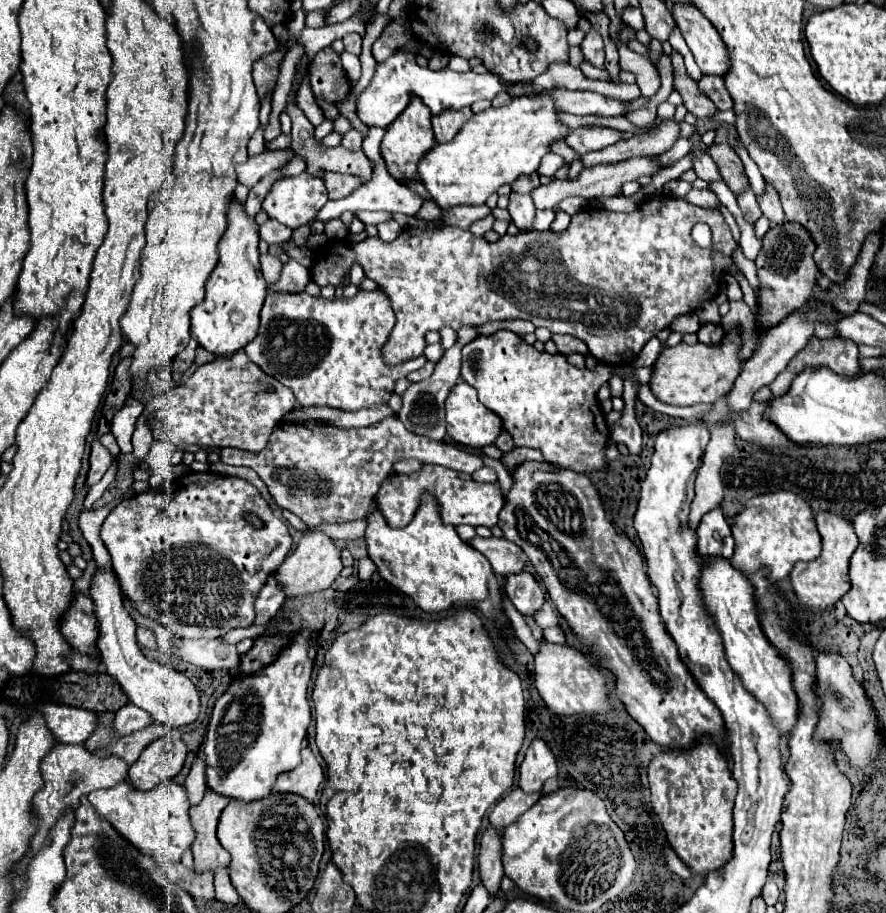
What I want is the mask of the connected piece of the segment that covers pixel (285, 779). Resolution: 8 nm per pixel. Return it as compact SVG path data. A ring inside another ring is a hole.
M304 747L302 763L292 771L282 773L278 777L274 789L278 793L294 793L294 795L304 797L306 801L314 801L320 793L322 781L324 781L324 771L322 771L318 759L314 757L314 753L308 747Z

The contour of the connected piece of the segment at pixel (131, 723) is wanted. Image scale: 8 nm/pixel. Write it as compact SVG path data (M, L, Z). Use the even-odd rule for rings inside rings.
M128 703L124 709L120 709L120 713L116 713L116 717L112 721L112 735L124 737L132 731L148 727L150 723L152 723L152 717L148 717L148 713L144 713L144 709L136 709L136 705Z

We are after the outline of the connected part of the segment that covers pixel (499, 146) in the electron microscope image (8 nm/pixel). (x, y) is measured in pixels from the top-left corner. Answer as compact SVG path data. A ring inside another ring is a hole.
M548 91L542 95L514 97L502 107L476 113L450 143L436 145L420 161L420 181L442 209L454 205L482 205L500 185L512 183L520 175L536 173L550 145L568 137L568 129L560 123L558 113Z

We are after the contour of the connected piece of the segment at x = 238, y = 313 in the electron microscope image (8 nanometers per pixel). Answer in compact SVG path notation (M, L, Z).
M232 201L228 209L228 229L218 243L218 265L206 281L206 299L190 313L192 335L198 343L216 357L230 357L244 349L260 327L260 309L266 297L266 281L260 277L258 263L258 225L246 217L244 207Z

